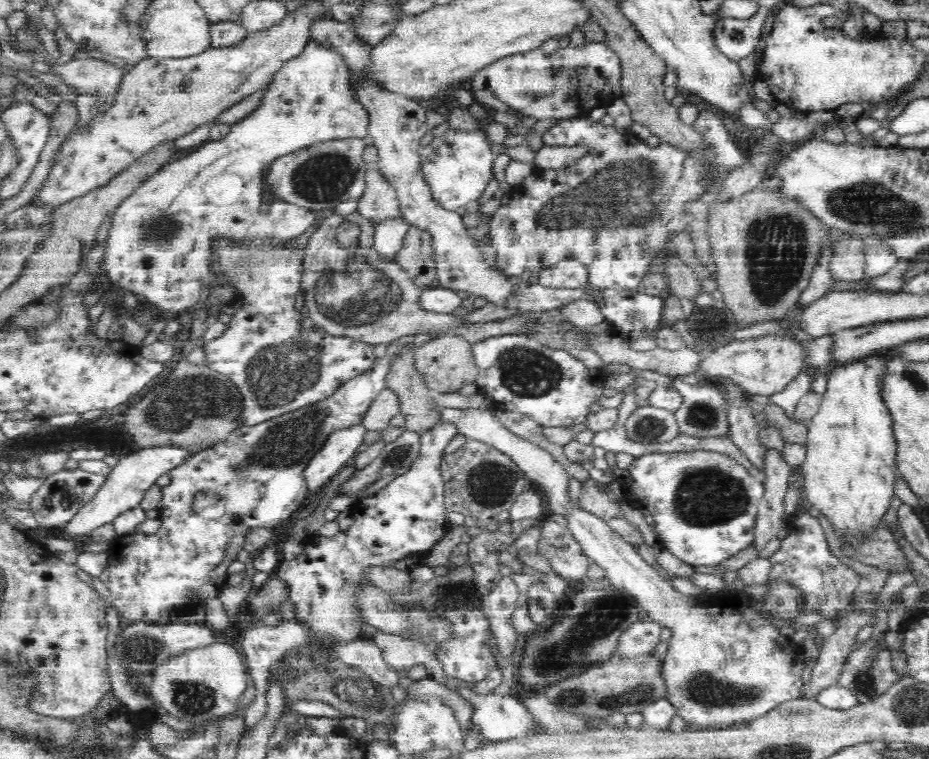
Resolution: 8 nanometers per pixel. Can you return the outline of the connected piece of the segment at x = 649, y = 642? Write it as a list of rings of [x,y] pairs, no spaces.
[[[636,621],[622,634],[618,653],[620,658],[631,659],[637,656],[651,655],[654,647],[661,641],[662,628],[652,621]]]

